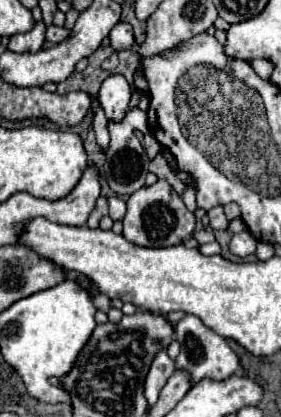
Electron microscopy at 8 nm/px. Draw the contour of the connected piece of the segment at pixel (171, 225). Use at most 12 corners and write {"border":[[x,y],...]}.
{"border":[[168,181],[128,199],[124,237],[142,247],[178,245],[194,215]]}

